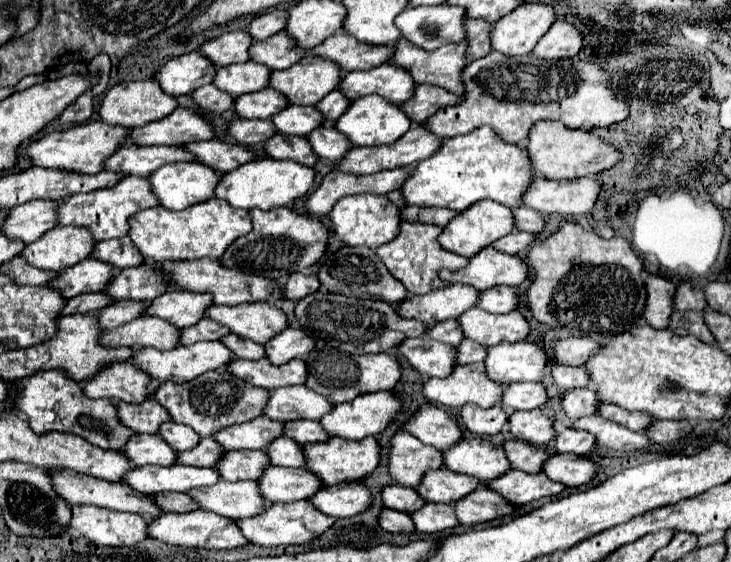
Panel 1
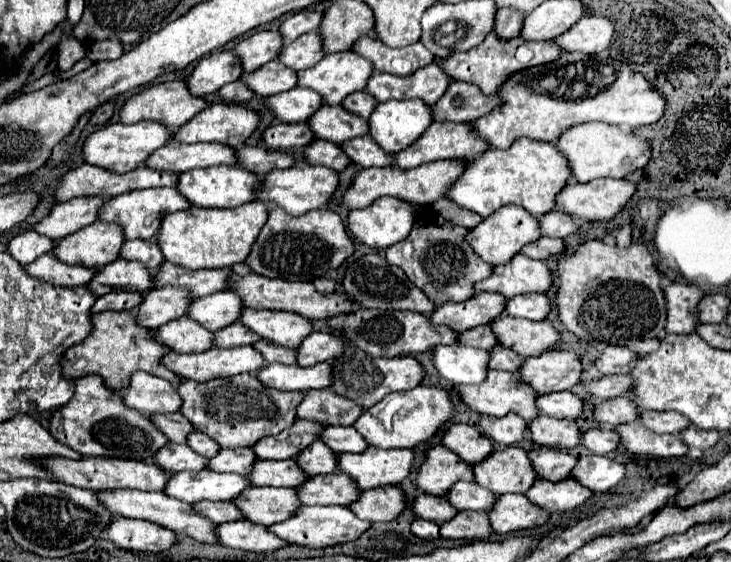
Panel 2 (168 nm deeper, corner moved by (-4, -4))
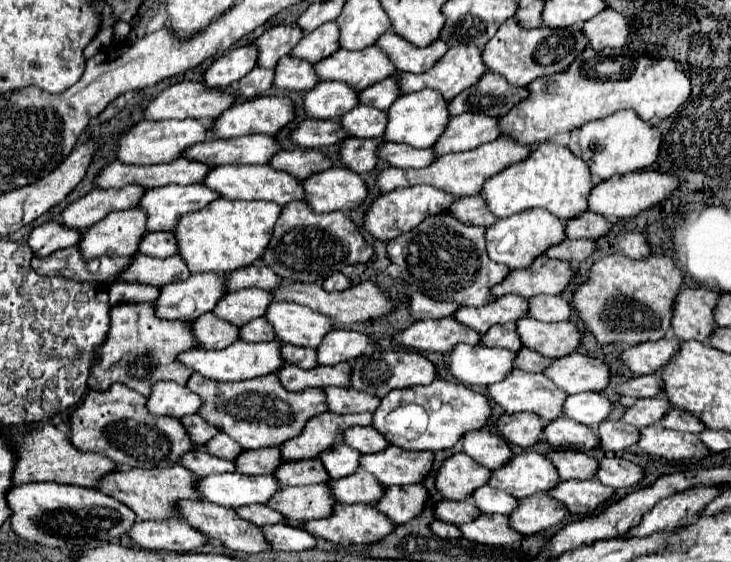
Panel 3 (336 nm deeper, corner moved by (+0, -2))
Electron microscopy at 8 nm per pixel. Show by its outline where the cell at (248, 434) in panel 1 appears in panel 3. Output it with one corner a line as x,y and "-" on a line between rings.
319,414
309,418
303,432
279,446
285,462
317,458
317,454
329,446
341,444
341,434
349,426
369,426
373,414

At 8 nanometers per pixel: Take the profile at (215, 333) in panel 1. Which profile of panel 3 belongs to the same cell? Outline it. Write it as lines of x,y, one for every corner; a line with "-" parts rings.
255,318
239,328
239,340
243,340
243,342
267,342
267,340
275,340
275,334
273,334
273,328
265,322
265,318

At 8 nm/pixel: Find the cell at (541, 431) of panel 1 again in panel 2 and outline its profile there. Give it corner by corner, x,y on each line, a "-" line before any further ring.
539,416
529,424
529,432
535,444
551,448
577,448
581,444
581,432
575,420
559,420
551,416

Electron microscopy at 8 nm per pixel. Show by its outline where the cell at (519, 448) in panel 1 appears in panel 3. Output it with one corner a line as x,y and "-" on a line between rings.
549,450
545,458
557,468
557,474
561,480
587,480
593,478
597,470
597,460
587,456
585,452
575,450

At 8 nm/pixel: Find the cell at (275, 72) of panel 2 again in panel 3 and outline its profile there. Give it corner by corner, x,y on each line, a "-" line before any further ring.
283,56
275,66
273,86
287,92
305,92
297,88
313,88
317,84
317,76
313,76
313,64
305,60
297,60
291,56

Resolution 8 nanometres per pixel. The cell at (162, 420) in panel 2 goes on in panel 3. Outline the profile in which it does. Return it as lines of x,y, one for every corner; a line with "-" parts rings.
191,414
191,416
183,416
181,418
181,424
187,432
187,436
193,440
193,444
197,446
203,446
209,438
213,438
215,434
219,434
219,430
215,426
209,426
207,422
201,422
201,418
197,414

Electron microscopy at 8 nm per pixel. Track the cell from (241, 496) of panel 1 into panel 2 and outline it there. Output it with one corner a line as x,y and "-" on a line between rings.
249,488
237,500
237,508
247,516
247,520
264,526
287,520
297,514
303,506
299,502
297,490
293,488

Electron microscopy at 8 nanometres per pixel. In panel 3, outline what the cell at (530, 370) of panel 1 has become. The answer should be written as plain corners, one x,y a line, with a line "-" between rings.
567,354
553,360
543,374
563,392
599,392
609,382
609,368
605,362
587,354

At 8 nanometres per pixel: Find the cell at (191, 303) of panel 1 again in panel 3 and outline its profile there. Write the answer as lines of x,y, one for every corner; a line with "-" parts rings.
261,288
227,292
215,304
213,314
221,320
227,320
233,326
243,326
245,322
263,316
269,302
271,302
271,292

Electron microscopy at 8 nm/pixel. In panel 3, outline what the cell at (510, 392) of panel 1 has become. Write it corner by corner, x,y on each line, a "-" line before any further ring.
583,392
567,396
563,402
563,416
581,424
599,424
611,410
611,402
597,392

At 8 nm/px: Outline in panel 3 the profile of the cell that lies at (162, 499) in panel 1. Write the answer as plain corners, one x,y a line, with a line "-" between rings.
239,506
237,510
237,516
241,520
247,520
255,526
263,526
263,524
277,524
277,522
283,522
281,514
277,514
275,510
269,510
267,506

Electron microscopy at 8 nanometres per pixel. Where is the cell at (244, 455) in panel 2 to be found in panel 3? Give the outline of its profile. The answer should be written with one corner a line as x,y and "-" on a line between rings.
279,448
245,450
233,462
235,462
235,470
241,474
259,474
259,472
273,474
273,470
281,464
281,454

